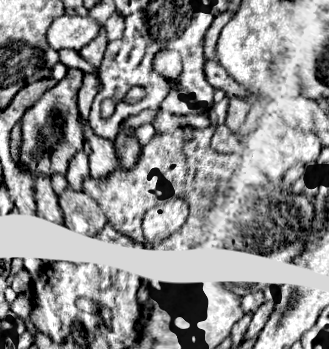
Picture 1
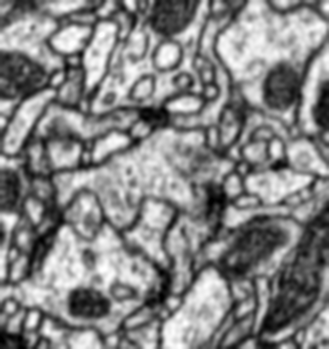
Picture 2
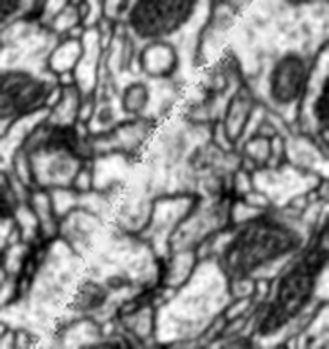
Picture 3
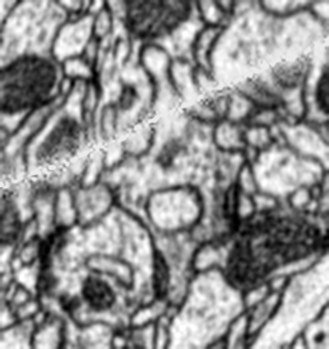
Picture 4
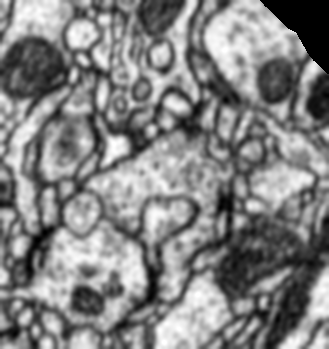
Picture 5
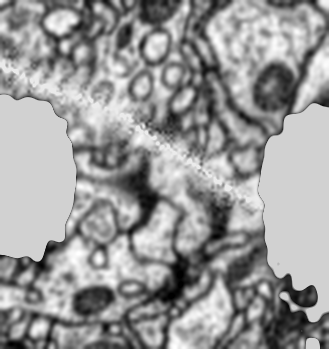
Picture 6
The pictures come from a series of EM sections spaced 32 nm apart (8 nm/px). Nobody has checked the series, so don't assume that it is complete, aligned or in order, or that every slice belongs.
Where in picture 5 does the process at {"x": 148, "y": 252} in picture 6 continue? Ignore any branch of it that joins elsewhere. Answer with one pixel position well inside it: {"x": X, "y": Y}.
{"x": 163, "y": 216}

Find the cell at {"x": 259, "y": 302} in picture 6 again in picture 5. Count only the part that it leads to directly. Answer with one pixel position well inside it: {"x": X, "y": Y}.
{"x": 229, "y": 335}

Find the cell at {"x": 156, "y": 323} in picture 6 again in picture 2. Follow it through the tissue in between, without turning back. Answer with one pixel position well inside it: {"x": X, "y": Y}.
{"x": 146, "y": 337}

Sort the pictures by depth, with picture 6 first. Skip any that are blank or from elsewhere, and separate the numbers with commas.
6, 2, 3, 5, 1, 4

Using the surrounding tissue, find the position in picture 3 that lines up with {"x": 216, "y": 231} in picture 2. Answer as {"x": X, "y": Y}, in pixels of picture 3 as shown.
{"x": 224, "y": 224}

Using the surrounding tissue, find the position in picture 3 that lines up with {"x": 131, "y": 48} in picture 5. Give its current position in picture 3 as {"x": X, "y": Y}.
{"x": 121, "y": 54}

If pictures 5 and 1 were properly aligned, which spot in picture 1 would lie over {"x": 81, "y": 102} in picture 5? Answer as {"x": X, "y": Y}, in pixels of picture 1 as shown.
{"x": 64, "y": 96}

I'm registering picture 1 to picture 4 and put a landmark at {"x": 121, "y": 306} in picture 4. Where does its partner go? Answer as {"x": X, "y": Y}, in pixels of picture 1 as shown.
{"x": 102, "y": 348}

